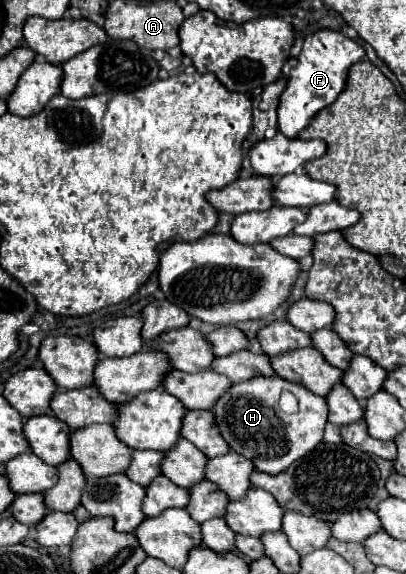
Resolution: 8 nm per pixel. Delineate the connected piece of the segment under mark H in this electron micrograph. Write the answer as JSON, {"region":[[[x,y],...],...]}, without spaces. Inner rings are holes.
{"region":[[[275,375],[275,377],[255,377],[253,381],[235,383],[233,389],[229,389],[229,395],[217,401],[213,413],[217,417],[217,425],[225,441],[229,441],[229,447],[233,451],[251,459],[257,471],[277,475],[285,471],[293,461],[313,451],[323,441],[323,433],[329,417],[329,405],[325,397],[319,397],[309,389],[301,385],[293,385]],[[285,389],[299,399],[299,413],[295,415],[287,415],[279,409],[279,395]]]}

